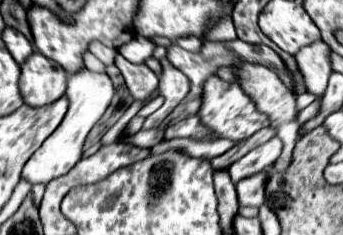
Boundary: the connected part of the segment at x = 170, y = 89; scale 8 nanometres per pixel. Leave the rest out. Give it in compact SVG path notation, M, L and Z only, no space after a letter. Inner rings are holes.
M162 58L162 78L160 78L160 96L164 98L163 105L148 116L142 129L157 128L162 120L186 97L182 96L182 74L170 64L170 60Z

